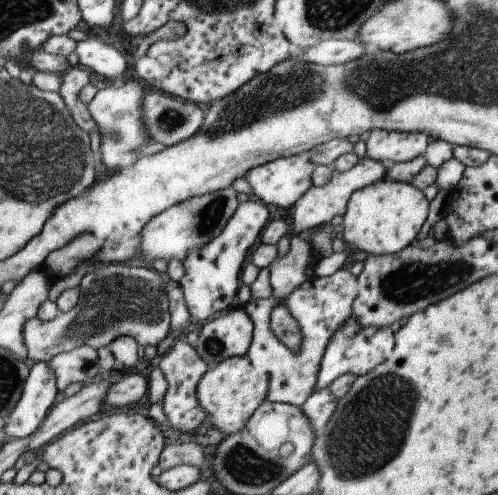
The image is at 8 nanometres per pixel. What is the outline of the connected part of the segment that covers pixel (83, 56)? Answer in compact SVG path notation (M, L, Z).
M88 36L86 40L77 42L75 52L78 55L78 64L108 79L114 80L126 70L126 60L122 58L120 50L112 48L112 44L98 36Z

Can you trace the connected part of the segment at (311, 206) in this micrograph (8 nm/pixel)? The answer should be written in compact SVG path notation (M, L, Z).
M363 157L359 159L358 164L346 172L338 172L333 168L332 178L328 180L326 186L310 187L310 190L303 194L294 204L292 204L292 220L294 226L301 229L316 228L322 224L328 224L334 216L343 216L346 212L348 201L356 190L374 184L378 180L383 180L388 172L390 164L372 160L372 158Z

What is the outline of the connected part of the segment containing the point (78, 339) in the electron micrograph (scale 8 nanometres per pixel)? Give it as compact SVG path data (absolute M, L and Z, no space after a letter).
M98 262L98 265L86 273L80 280L80 298L78 304L65 313L59 313L48 322L37 316L26 320L22 338L26 344L27 357L34 362L48 362L54 356L70 352L82 345L99 349L107 347L118 336L132 336L140 346L157 346L170 332L171 314L168 306L168 296L164 290L166 282L156 269L141 263Z

